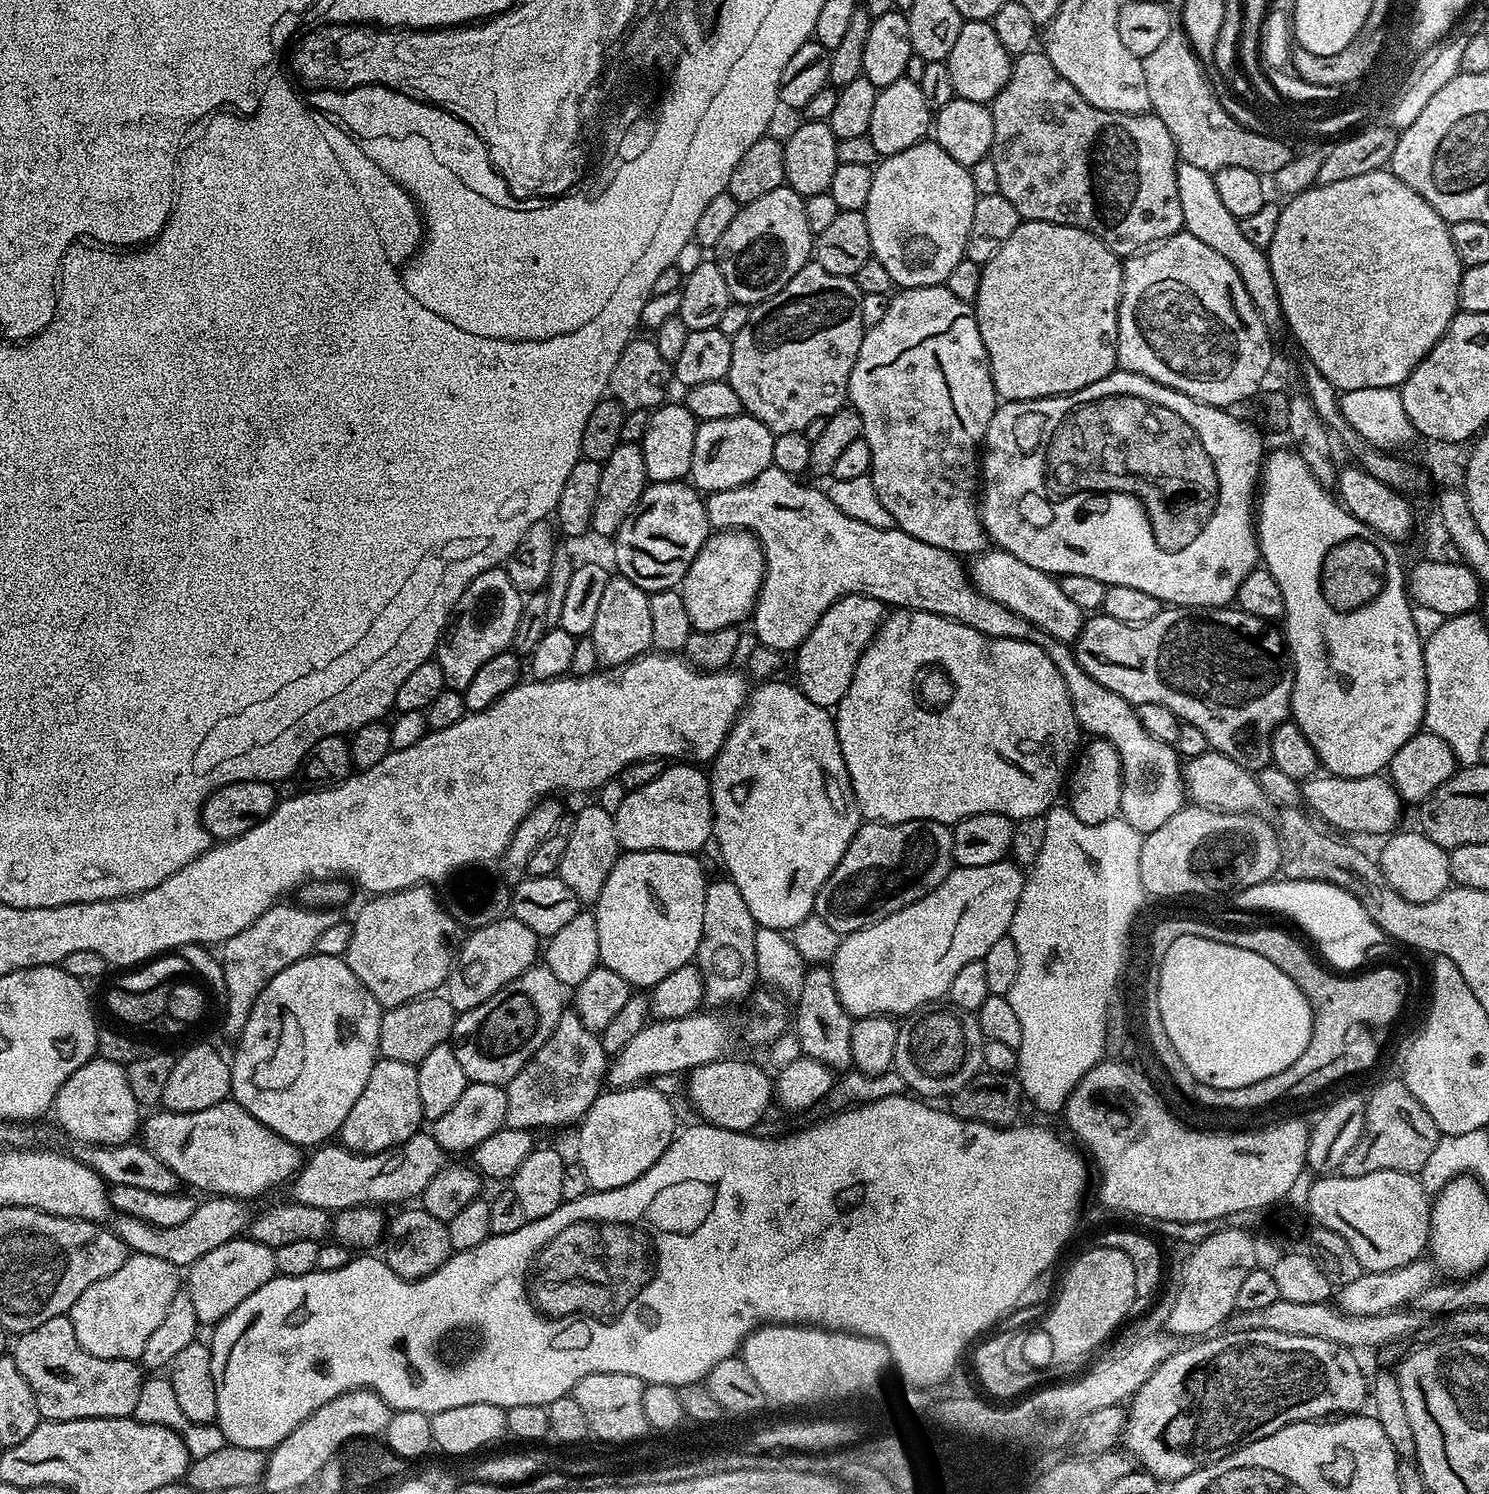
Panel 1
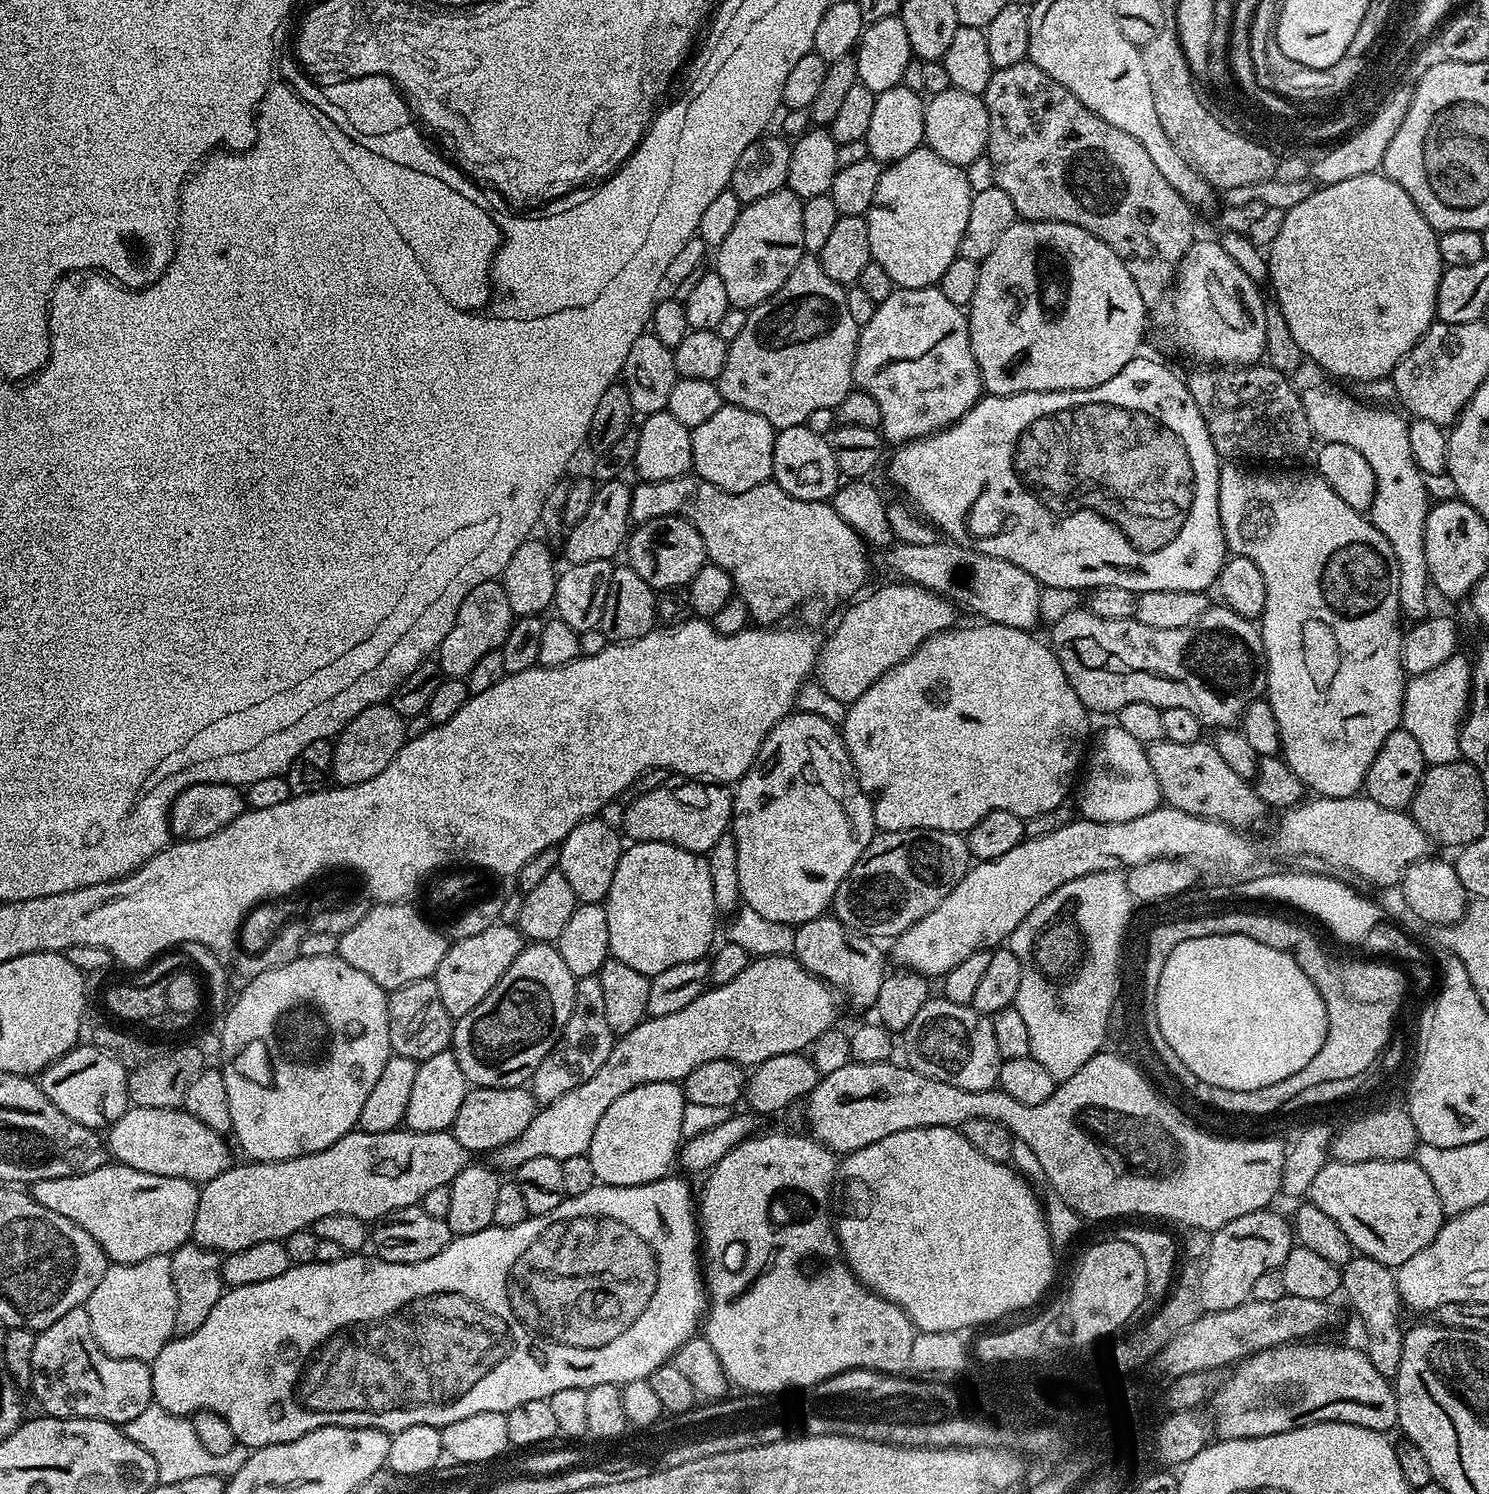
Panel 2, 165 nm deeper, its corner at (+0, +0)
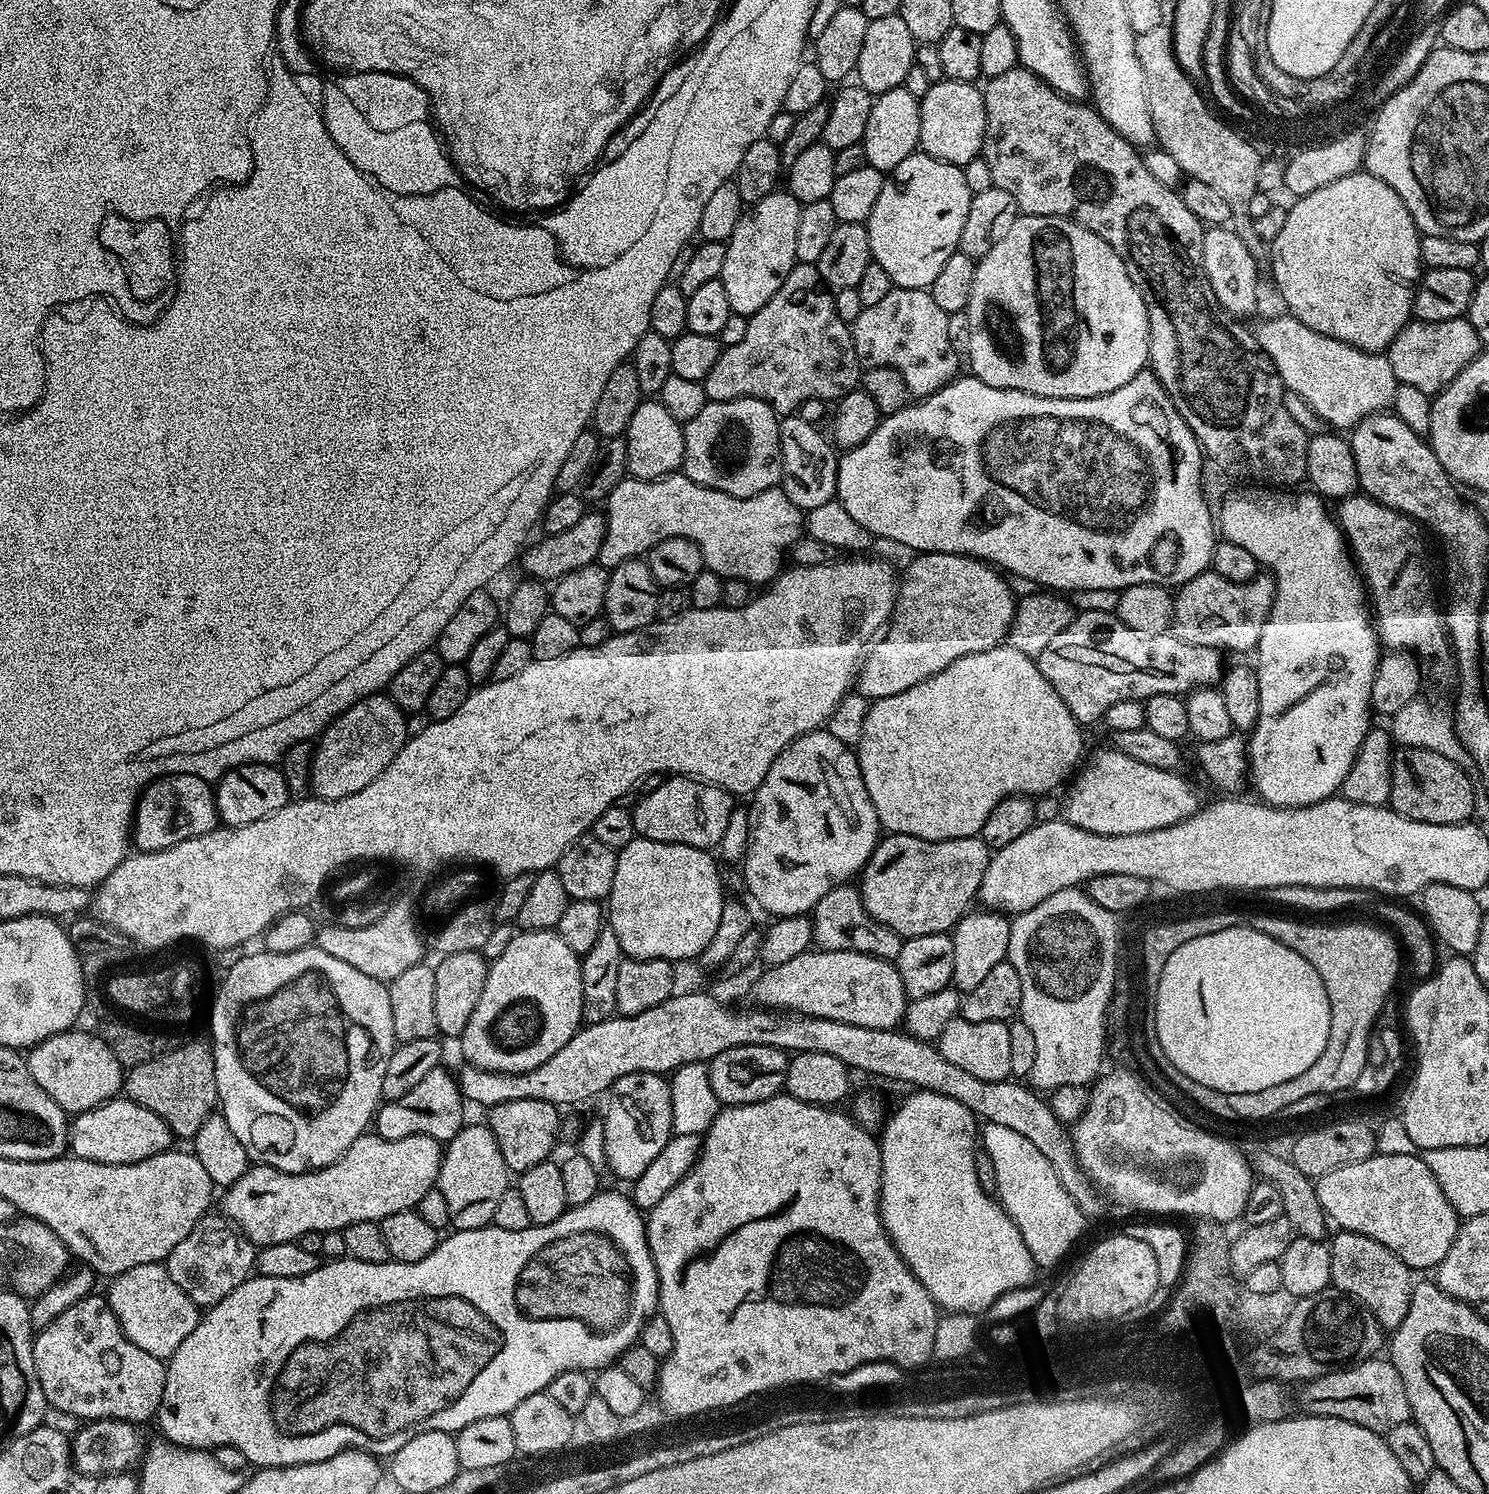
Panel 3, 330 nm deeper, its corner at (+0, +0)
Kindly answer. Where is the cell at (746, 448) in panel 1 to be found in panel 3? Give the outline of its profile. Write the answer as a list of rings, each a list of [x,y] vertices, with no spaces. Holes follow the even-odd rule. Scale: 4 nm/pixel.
[[[734,398],[733,400],[713,400],[706,406],[702,406],[702,410],[695,418],[690,418],[683,425],[684,430],[684,463],[682,465],[683,475],[688,476],[694,482],[698,482],[707,488],[714,490],[722,490],[731,496],[738,498],[750,498],[754,494],[762,494],[762,490],[770,490],[777,487],[781,483],[782,477],[782,458],[780,457],[780,420],[778,414],[766,402],[762,402],[758,398]]]

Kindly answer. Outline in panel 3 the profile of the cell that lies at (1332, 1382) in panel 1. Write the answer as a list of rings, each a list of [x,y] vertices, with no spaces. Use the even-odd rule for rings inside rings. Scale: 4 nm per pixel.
[[[1373,1358],[1363,1360],[1360,1364],[1354,1364],[1350,1368],[1341,1368],[1339,1372],[1331,1372],[1325,1376],[1319,1376],[1316,1380],[1307,1381],[1308,1388],[1302,1392],[1302,1400],[1308,1403],[1307,1411],[1314,1416],[1333,1416],[1342,1418],[1346,1422],[1352,1422],[1362,1426],[1366,1432],[1378,1432],[1386,1434],[1394,1430],[1394,1426],[1412,1419],[1410,1410],[1410,1398],[1406,1398],[1406,1386],[1398,1374],[1398,1370],[1392,1365],[1391,1359]]]

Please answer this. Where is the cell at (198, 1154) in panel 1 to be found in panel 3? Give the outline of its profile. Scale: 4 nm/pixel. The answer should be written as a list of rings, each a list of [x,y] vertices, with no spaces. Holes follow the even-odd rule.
[[[113,1098],[74,1116],[68,1129],[68,1147],[71,1155],[103,1164],[133,1164],[142,1162],[159,1152],[173,1147],[172,1131],[146,1106],[127,1098]]]

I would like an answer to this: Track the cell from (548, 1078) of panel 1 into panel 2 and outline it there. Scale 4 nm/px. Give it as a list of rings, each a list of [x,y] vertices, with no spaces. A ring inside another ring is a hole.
[[[599,975],[581,976],[574,986],[574,1006],[558,1042],[532,1075],[530,1091],[537,1105],[543,1106],[562,1098],[574,1086],[589,1080],[610,1058],[614,1037],[606,1023],[606,994]]]

